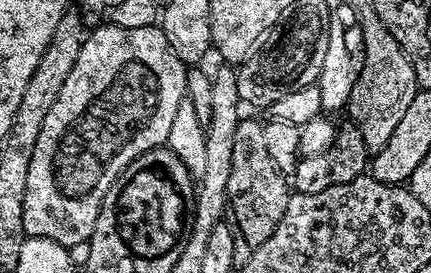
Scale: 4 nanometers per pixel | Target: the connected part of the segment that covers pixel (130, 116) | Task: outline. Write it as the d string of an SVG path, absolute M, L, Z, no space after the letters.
M106 22L95 27L87 35L85 42L80 46L76 66L72 66L72 74L68 74L52 110L48 110L48 114L44 118L44 127L40 130L40 138L36 138L36 150L32 150L32 162L28 166L28 186L24 189L24 230L27 237L48 238L66 248L76 246L76 242L89 240L96 226L96 218L100 214L100 206L104 202L112 182L116 182L119 174L136 158L140 158L140 154L151 152L153 148L161 148L165 145L168 130L172 130L176 106L180 106L180 102L187 99L187 69L187 65L183 64L180 58L176 58L176 54L172 54L172 46L168 46L168 38L164 38L161 27L141 26L135 29L125 29L124 26L116 26Z

